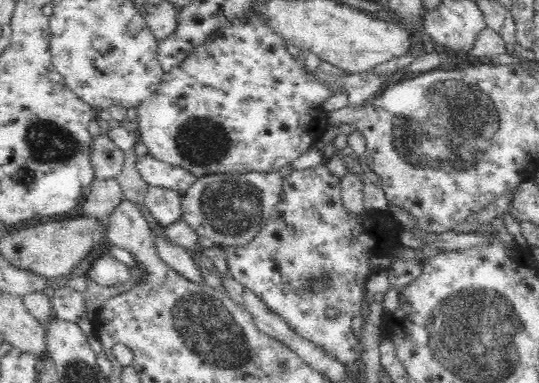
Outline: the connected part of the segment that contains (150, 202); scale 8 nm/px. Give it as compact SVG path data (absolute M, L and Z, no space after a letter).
M149 186L141 204L155 217L161 228L182 219L181 194L171 189Z

